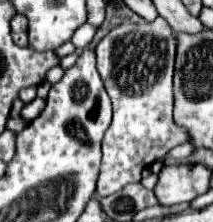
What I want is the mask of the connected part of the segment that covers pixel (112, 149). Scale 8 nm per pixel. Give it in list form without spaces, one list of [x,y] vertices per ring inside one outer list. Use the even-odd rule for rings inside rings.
[[[158,16],[152,24],[130,24],[124,22],[110,30],[98,46],[96,46],[96,68],[104,80],[104,88],[108,96],[112,98],[114,106],[114,118],[110,128],[104,134],[102,140],[102,168],[98,178],[98,196],[108,196],[112,192],[122,190],[130,182],[140,182],[140,174],[144,168],[148,168],[152,162],[166,156],[174,146],[188,142],[190,134],[186,134],[186,128],[178,128],[172,118],[174,108],[174,94],[172,94],[172,74],[174,74],[174,58],[176,58],[176,40],[174,30]]]

